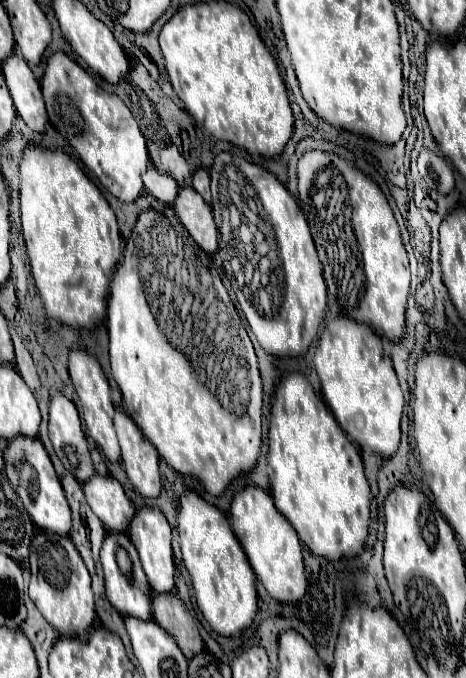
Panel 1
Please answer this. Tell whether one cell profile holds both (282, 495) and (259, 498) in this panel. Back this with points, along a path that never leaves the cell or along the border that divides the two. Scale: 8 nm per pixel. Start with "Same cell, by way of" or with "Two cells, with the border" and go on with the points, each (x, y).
Two cells, with the border (269, 491), (275, 502), (275, 507), (293, 525), (305, 547)

